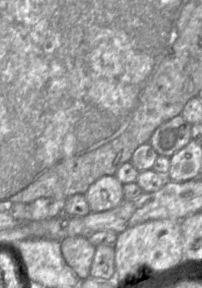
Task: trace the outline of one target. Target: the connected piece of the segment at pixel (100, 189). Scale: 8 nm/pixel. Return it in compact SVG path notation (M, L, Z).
M103 176L84 194L91 212L103 212L117 207L124 200L123 184L116 176Z

